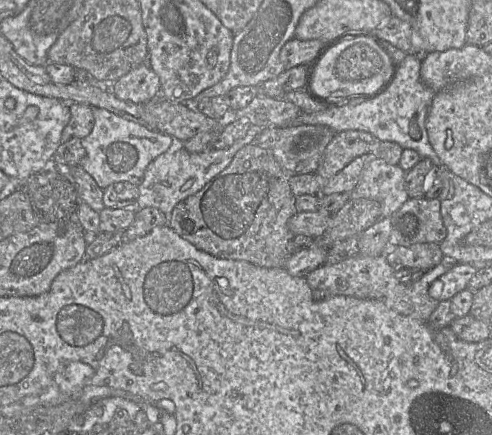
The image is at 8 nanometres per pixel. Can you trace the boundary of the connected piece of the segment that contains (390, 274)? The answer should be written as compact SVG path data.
M356 254L336 264L323 264L311 271L305 279L315 301L326 300L334 296L379 300L401 315L427 322L439 304L437 299L429 296L429 288L452 265L452 262L444 257L441 263L423 272L411 285L405 285L396 278L395 269L387 262L385 254L377 257Z

